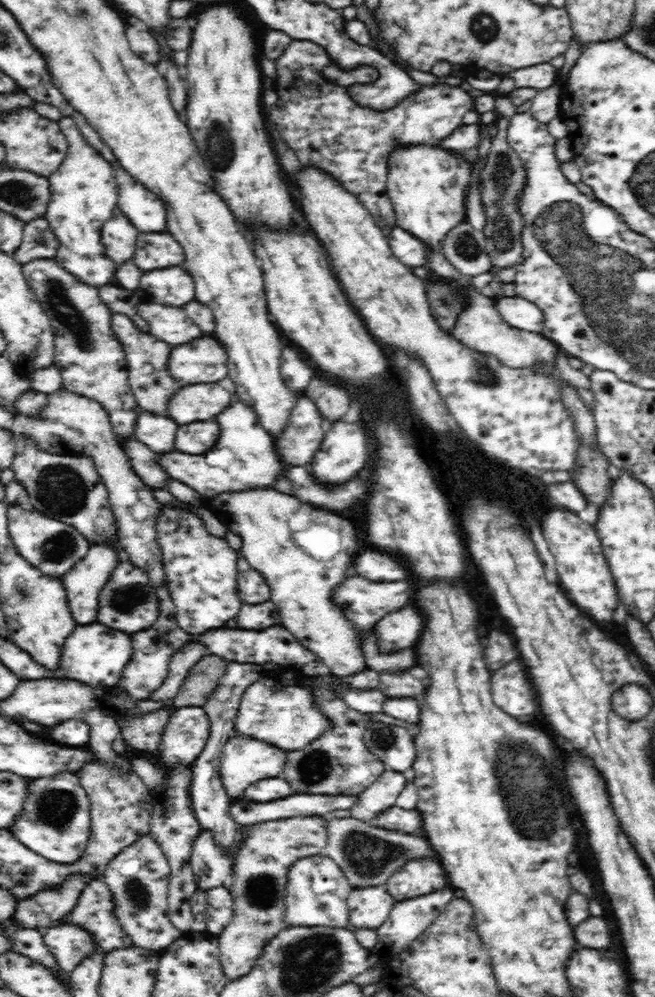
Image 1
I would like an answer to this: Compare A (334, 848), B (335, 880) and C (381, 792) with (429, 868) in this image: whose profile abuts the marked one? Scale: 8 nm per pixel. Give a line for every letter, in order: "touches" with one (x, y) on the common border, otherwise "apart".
A: touches (406, 862)
B: apart
C: apart

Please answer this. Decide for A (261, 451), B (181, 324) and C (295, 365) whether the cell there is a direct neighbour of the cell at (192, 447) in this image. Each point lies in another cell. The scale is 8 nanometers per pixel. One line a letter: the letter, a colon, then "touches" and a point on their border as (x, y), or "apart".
A: touches (208, 448)
B: apart
C: apart

